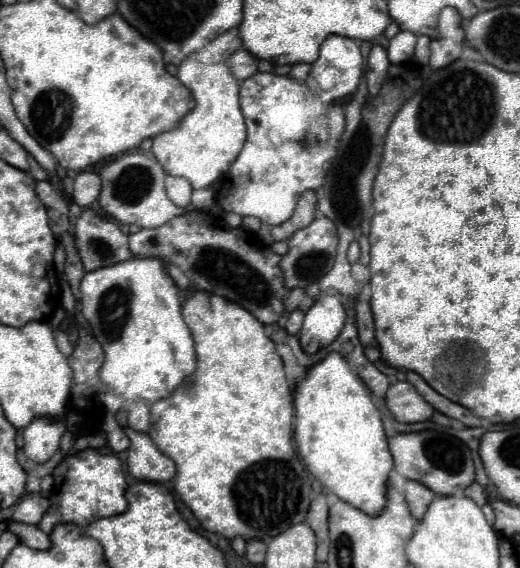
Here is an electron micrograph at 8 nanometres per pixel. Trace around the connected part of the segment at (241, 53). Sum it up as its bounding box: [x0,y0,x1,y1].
[226,48,258,82]

